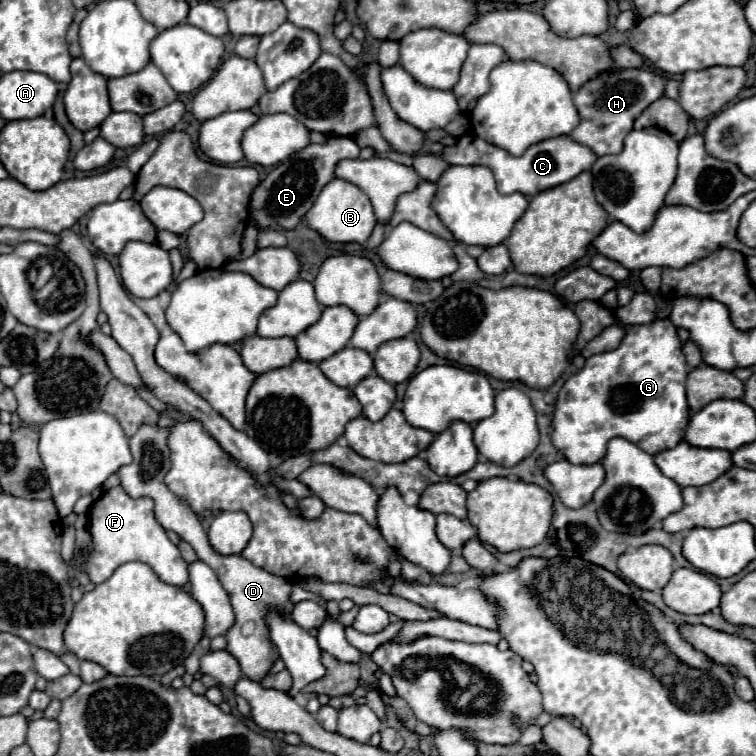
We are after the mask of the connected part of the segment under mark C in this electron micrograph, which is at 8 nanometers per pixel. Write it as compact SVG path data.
M464 133L454 145L444 147L440 157L444 161L448 161L450 165L484 165L484 167L492 169L500 193L504 193L504 195L522 193L526 197L534 197L540 191L568 183L582 171L588 171L592 167L592 163L598 159L598 155L590 147L584 147L566 135L540 141L532 147L528 147L528 151L522 157L514 157L508 151L504 151L496 145L490 145L488 141L480 139L474 133Z

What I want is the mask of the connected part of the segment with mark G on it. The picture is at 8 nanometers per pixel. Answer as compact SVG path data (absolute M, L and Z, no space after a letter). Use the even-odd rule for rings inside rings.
M656 319L648 325L626 327L626 337L618 349L592 355L586 359L584 369L564 383L552 421L554 447L574 465L592 465L602 461L608 441L614 437L624 437L650 455L676 447L684 439L690 419L690 407L684 389L686 375L688 365L682 353L682 343L678 339L678 329L670 319Z

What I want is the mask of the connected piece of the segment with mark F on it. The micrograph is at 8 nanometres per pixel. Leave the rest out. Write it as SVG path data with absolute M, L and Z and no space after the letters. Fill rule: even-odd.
M120 485L112 487L92 503L88 511L88 531L92 535L92 551L84 561L76 559L76 567L78 573L86 573L92 583L98 585L106 581L116 567L128 561L148 563L168 585L182 587L188 583L188 563L182 559L180 549L168 539L164 527L156 521L152 499L134 499Z

